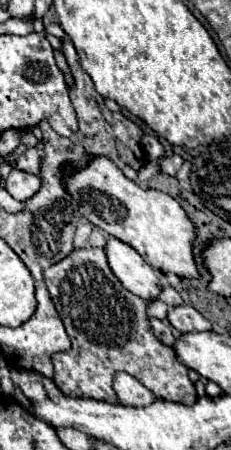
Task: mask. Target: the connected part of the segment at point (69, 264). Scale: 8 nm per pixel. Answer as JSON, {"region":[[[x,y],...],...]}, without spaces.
{"region":[[[102,248],[74,250],[70,256],[44,270],[46,288],[72,340],[68,352],[52,356],[54,382],[66,396],[84,396],[114,404],[114,372],[128,372],[162,400],[192,406],[196,402],[188,368],[182,366],[172,348],[164,346],[148,326],[146,302],[128,292],[112,274]]]}

